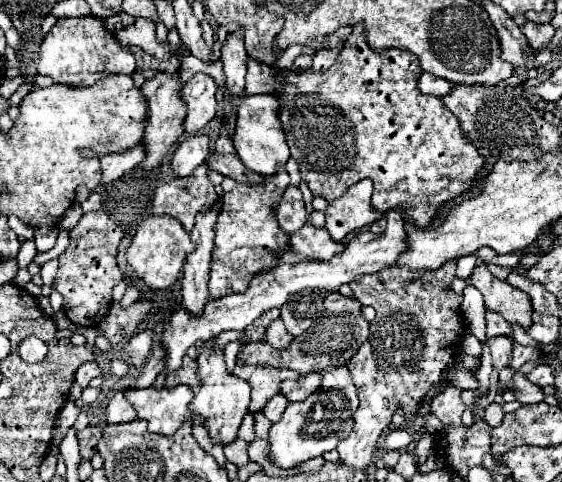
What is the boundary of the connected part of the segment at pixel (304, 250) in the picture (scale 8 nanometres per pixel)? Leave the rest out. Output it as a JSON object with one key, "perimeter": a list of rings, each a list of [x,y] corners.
{"perimeter":[[[309,223],[291,235],[289,263],[297,265],[303,261],[329,261],[345,249],[345,243],[335,243],[327,229],[315,229]]]}

